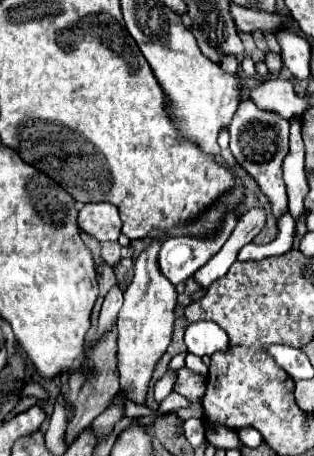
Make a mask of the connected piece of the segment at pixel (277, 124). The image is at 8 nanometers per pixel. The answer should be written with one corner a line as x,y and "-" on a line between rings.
245,101
239,105
231,125
231,153
237,159
237,163
257,181
261,193
269,199
271,211
275,219
281,219
289,209
287,209
287,193
285,193
285,183
281,177
281,163
289,151
289,121
281,119
275,113
261,111
255,107
255,103

